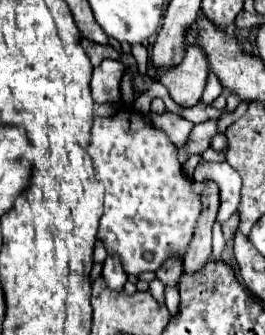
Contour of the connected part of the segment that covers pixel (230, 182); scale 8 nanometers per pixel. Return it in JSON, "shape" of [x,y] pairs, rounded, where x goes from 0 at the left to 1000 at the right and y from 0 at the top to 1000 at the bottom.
{"shape":[[[755,484],[740,496],[747,531],[792,531],[830,561],[823,663],[845,669],[906,615],[906,525],[860,484]]]}

